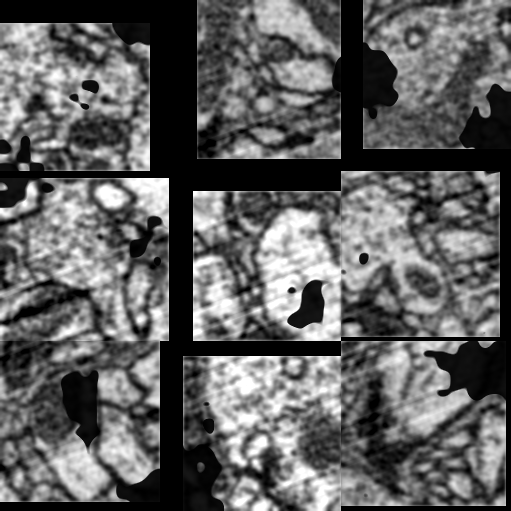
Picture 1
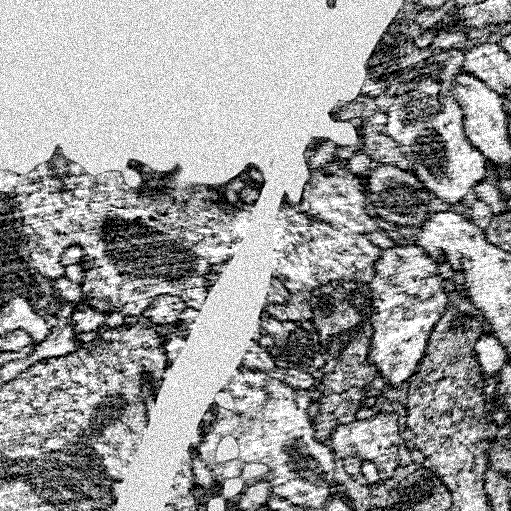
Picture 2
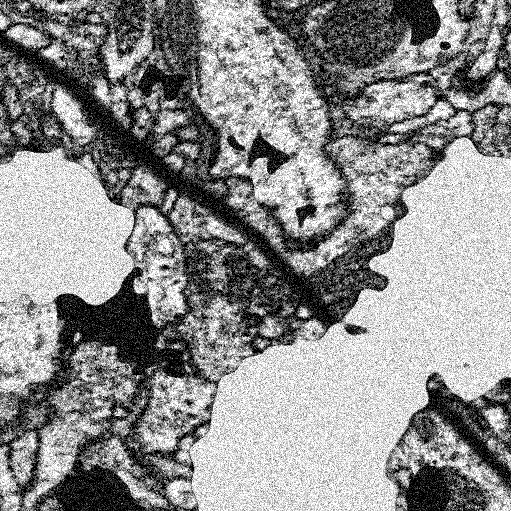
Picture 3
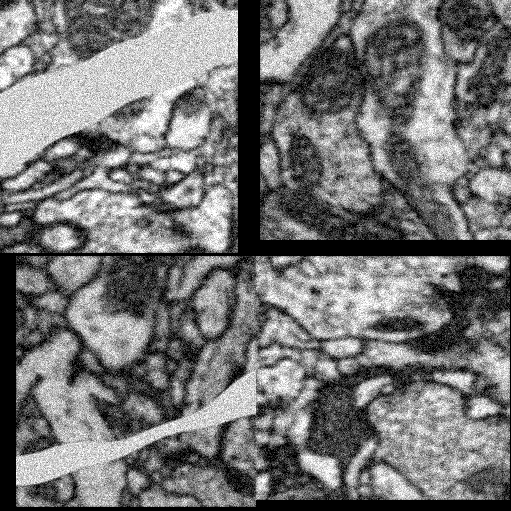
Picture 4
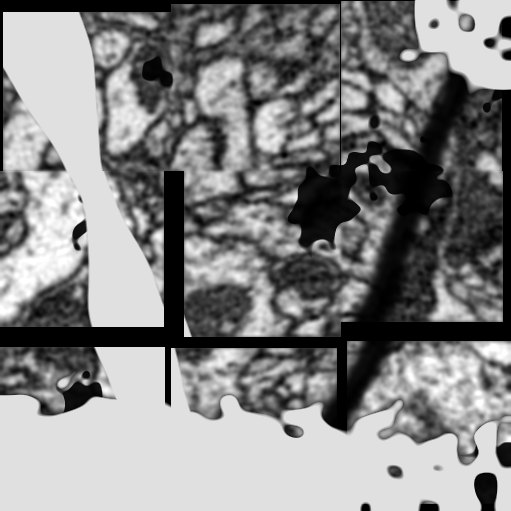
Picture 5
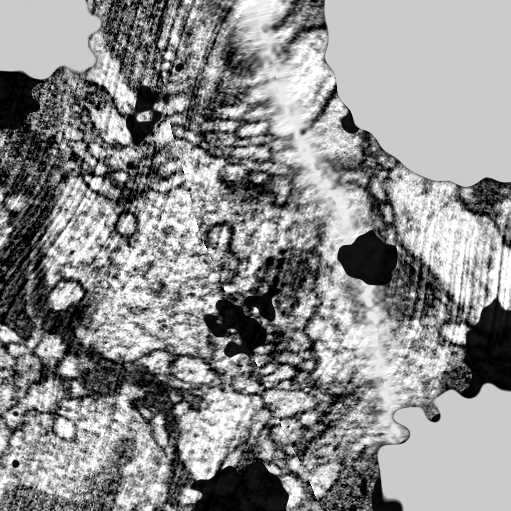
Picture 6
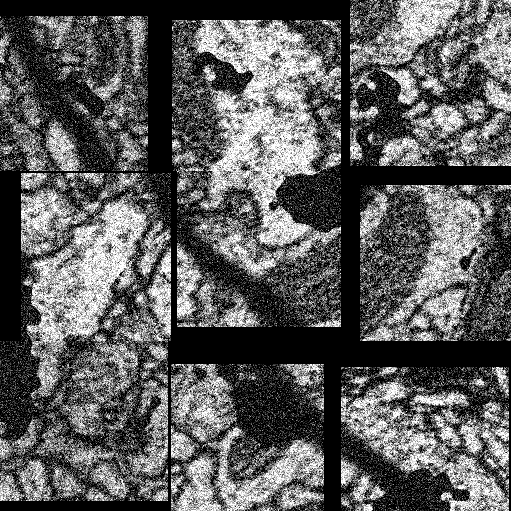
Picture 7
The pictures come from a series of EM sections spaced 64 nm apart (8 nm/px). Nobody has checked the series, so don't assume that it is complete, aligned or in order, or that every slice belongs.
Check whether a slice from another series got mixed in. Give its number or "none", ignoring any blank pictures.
none

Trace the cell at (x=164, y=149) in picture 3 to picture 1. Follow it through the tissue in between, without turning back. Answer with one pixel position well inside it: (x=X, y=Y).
(x=455, y=463)

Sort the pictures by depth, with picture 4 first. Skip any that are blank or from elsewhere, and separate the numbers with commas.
4, 5, 6, 1, 2, 3, 7

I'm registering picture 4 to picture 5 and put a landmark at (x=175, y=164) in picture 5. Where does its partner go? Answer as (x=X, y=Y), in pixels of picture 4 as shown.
(x=180, y=409)

